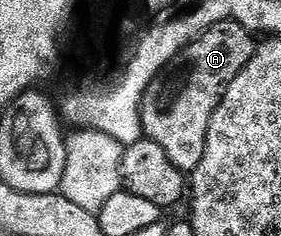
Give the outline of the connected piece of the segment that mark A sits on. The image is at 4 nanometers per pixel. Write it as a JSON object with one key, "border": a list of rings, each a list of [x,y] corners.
{"border":[[[219,22],[189,44],[178,64],[168,64],[147,86],[140,110],[144,139],[158,144],[181,172],[191,174],[199,166],[203,146],[207,144],[211,114],[215,114],[235,74],[239,74],[251,58],[254,47],[254,33],[239,26],[239,22]]]}

